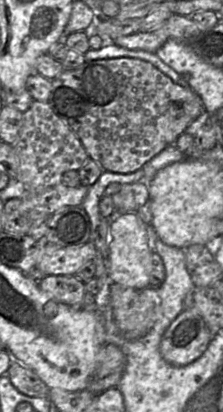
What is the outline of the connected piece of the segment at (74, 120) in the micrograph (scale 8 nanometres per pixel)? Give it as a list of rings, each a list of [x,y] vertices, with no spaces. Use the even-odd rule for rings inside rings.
[[[133,58],[102,59],[85,62],[75,70],[65,70],[52,80],[52,90],[49,105],[62,120],[64,120],[80,140],[89,158],[100,165],[103,171],[128,174],[141,169],[145,163],[158,155],[167,146],[175,144],[177,138],[186,131],[187,127],[205,110],[201,98],[192,89],[184,88],[174,83],[167,75],[155,68],[149,62]]]

